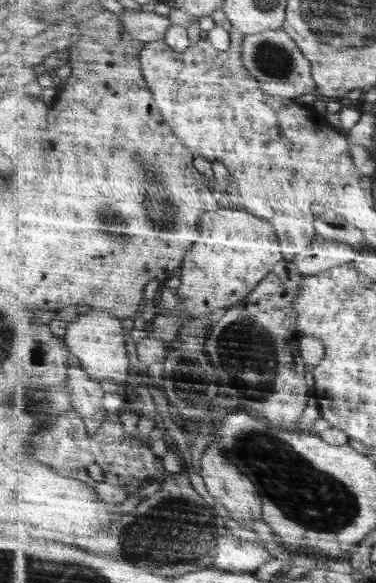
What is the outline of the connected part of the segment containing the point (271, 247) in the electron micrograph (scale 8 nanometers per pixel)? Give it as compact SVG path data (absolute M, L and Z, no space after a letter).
M223 205L220 211L210 211L208 215L204 215L202 239L188 253L182 265L182 284L178 288L182 302L177 310L181 313L189 313L190 318L204 314L218 316L226 309L246 301L260 285L260 281L264 281L275 270L276 265L284 261L284 253L282 253L276 227L269 222L254 213L232 209L228 205Z

